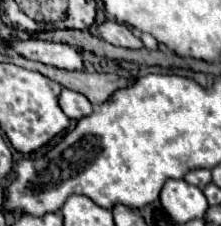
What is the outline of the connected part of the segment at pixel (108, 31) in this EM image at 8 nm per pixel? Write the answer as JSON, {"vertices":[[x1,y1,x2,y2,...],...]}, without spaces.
{"vertices":[[107,19,103,21,101,25,97,25,97,31,99,31,99,37,113,43,113,45,119,45,119,47,129,47,129,49,139,49,143,47,141,39,137,39,131,29,123,23,117,23,113,19]]}

